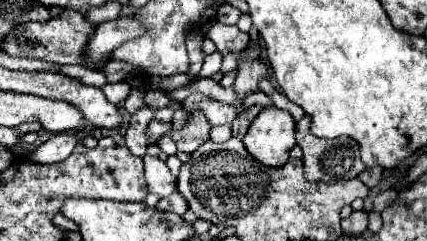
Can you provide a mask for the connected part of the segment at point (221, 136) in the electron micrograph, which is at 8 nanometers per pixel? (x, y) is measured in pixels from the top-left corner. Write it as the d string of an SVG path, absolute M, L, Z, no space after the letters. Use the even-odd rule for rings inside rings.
M230 125L213 126L209 133L209 138L217 143L223 143L231 137L232 133Z

